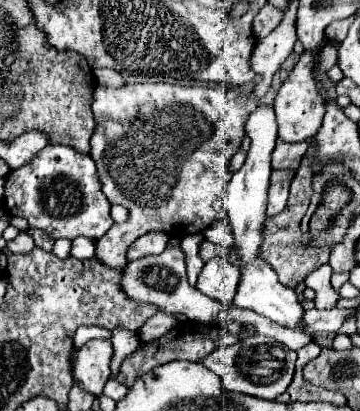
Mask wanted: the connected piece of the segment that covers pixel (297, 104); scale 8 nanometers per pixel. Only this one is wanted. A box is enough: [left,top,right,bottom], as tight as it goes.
[274,51,326,143]

